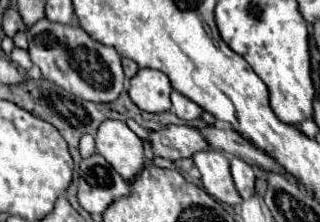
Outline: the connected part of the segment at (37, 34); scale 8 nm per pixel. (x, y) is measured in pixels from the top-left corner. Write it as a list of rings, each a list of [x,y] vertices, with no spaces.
[[[43,18],[27,30],[27,40],[29,40],[29,56],[31,56],[33,64],[41,68],[41,74],[47,80],[55,82],[63,90],[67,90],[83,100],[91,100],[91,102],[113,102],[123,92],[125,74],[123,74],[121,58],[119,58],[117,50],[111,46],[105,46],[105,44],[99,44],[95,40],[91,42],[91,36],[79,24],[55,24],[55,22]]]

